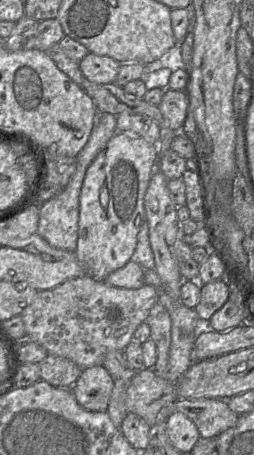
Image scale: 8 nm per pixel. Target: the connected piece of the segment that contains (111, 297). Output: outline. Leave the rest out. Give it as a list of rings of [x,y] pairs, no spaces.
[[[79,276],[53,289],[38,291],[20,316],[26,335],[40,344],[49,355],[65,357],[83,370],[102,365],[106,354],[112,350],[124,350],[132,341],[135,330],[146,321],[151,308],[158,302],[158,297],[158,290],[152,285],[125,289],[109,285],[105,281],[93,280],[89,276]]]

